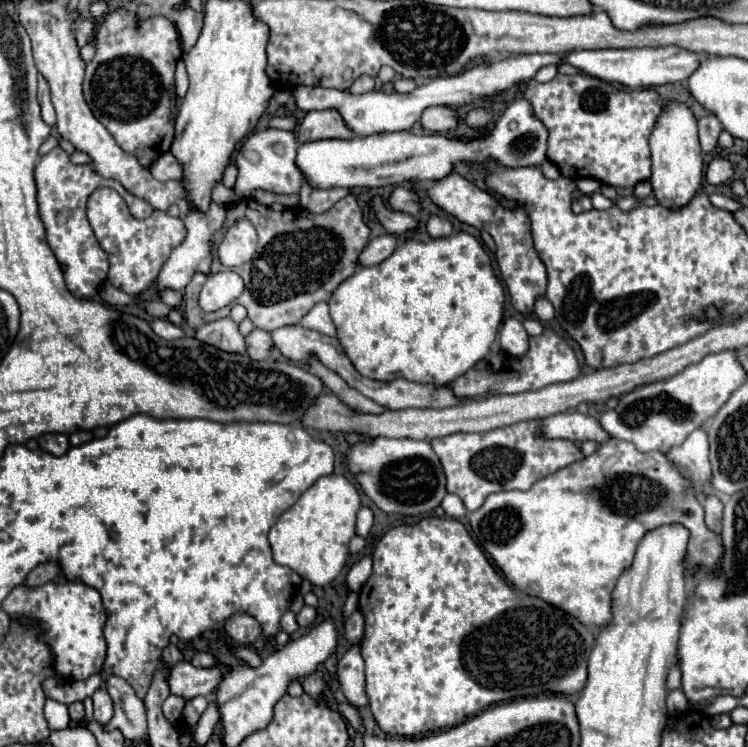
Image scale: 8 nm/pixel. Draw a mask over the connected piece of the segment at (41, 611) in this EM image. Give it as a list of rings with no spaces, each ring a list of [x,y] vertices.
[[[50,581],[42,587],[18,585],[4,599],[2,609],[12,619],[34,619],[38,621],[40,641],[44,641],[52,651],[52,667],[60,679],[84,681],[90,675],[102,669],[106,657],[106,641],[104,641],[104,623],[106,613],[102,607],[100,593],[94,587],[88,587],[78,581]]]

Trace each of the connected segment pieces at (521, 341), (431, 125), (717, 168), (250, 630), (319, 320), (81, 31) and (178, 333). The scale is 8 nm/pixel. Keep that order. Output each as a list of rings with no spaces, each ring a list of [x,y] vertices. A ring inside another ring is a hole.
[[[508,317],[502,323],[498,337],[500,337],[502,349],[512,357],[520,357],[520,355],[524,355],[524,351],[528,351],[528,333],[524,331],[522,321],[518,321],[514,317]]]
[[[428,107],[420,117],[420,125],[432,133],[446,133],[458,125],[458,115],[448,107]]]
[[[718,157],[718,159],[710,161],[708,171],[706,171],[706,181],[708,181],[710,185],[722,185],[722,183],[726,183],[730,177],[732,177],[732,165],[730,165],[726,159]]]
[[[234,613],[224,621],[224,631],[232,637],[232,641],[238,645],[250,645],[260,633],[260,623],[248,615],[248,613]]]
[[[318,303],[316,307],[312,307],[312,311],[308,311],[308,315],[304,315],[304,319],[300,321],[300,325],[318,331],[322,335],[334,337],[336,335],[336,327],[328,315],[328,305],[326,303]]]
[[[92,17],[76,23],[76,41],[78,41],[82,47],[84,47],[86,43],[90,43],[92,37],[94,37],[94,21],[92,21]]]
[[[154,319],[150,325],[156,331],[156,335],[160,335],[162,339],[182,339],[184,337],[184,331],[176,327],[174,323],[170,323],[168,319]]]

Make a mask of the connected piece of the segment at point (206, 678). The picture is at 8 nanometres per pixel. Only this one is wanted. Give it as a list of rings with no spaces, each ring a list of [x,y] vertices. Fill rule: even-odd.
[[[178,661],[174,667],[168,667],[166,673],[170,693],[182,697],[186,703],[198,695],[208,697],[212,687],[216,687],[216,679],[220,679],[220,671],[204,671],[192,667],[188,661]]]

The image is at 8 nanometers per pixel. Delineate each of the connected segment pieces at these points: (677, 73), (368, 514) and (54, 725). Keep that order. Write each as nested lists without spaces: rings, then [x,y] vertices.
[[[676,45],[666,47],[642,47],[642,49],[598,49],[598,51],[572,51],[564,55],[564,63],[578,67],[580,71],[604,79],[608,83],[622,83],[626,87],[656,87],[664,83],[686,81],[700,65],[700,55],[680,49]]]
[[[362,507],[362,509],[358,511],[356,535],[360,535],[360,537],[366,537],[366,535],[368,535],[368,531],[370,531],[370,527],[372,527],[372,521],[374,521],[374,515],[372,515],[372,511],[370,511],[368,507]]]
[[[48,699],[46,701],[46,705],[44,705],[44,717],[46,717],[46,721],[48,721],[48,725],[50,725],[52,731],[66,729],[68,723],[70,723],[66,705],[62,705],[62,703],[54,701],[54,699]]]

